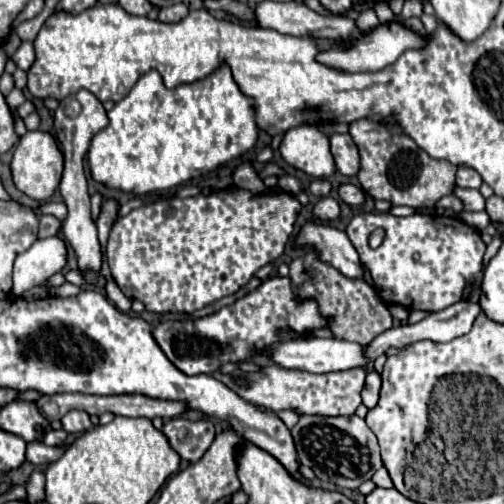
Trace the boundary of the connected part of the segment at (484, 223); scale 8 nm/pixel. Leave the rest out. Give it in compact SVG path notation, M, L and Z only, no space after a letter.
M463 211L461 214L459 214L459 219L464 221L467 225L476 227L476 229L478 230L483 230L490 224L490 218L486 211L483 212Z

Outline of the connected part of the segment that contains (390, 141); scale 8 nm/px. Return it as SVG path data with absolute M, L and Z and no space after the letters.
M358 119L348 125L348 133L360 151L358 181L372 199L390 201L392 205L408 205L414 209L432 209L436 201L454 189L456 167L448 161L432 159L398 127L382 125L372 119Z

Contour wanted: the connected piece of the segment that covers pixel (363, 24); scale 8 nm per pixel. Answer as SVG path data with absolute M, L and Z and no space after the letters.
M366 9L366 11L360 13L360 17L356 19L356 23L358 23L358 31L366 33L366 31L374 29L380 21L378 21L378 17L376 17L376 13L372 9Z

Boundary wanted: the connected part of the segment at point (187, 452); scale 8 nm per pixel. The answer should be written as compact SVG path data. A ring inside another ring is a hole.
M176 417L170 419L168 423L164 423L162 433L166 435L166 439L170 441L170 447L188 461L198 461L206 449L210 447L212 439L214 439L214 425L212 421L204 419L204 421L188 421L184 417Z

